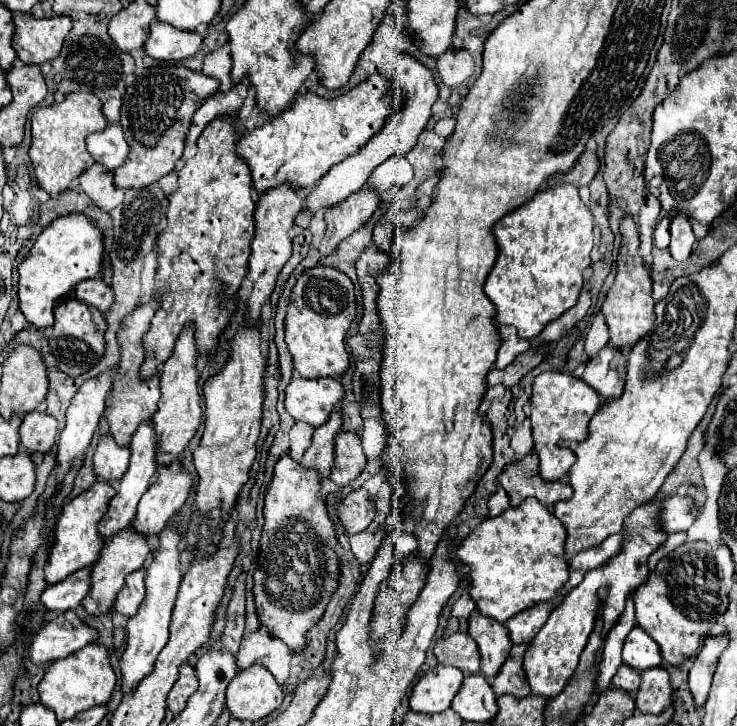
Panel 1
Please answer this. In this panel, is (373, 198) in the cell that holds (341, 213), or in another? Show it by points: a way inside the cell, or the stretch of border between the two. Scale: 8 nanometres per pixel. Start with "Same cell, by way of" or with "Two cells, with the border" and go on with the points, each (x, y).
Same cell, by way of (355, 211)

